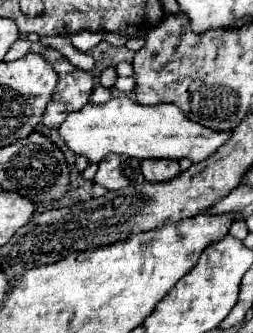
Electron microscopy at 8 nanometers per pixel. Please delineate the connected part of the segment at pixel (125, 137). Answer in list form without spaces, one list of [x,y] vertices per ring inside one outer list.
[[[114,97],[104,105],[88,103],[80,111],[74,111],[66,117],[66,121],[60,125],[60,137],[66,141],[66,145],[76,153],[76,155],[86,155],[90,163],[100,163],[108,153],[118,153],[118,155],[128,155],[136,159],[182,159],[188,157],[192,163],[202,163],[210,155],[214,155],[228,139],[232,131],[212,131],[206,129],[194,121],[190,121],[182,111],[178,111],[176,105],[172,103],[162,103],[162,105],[140,105],[132,101],[130,97]]]

